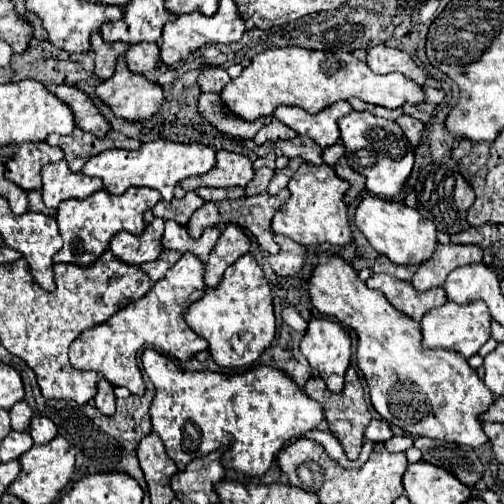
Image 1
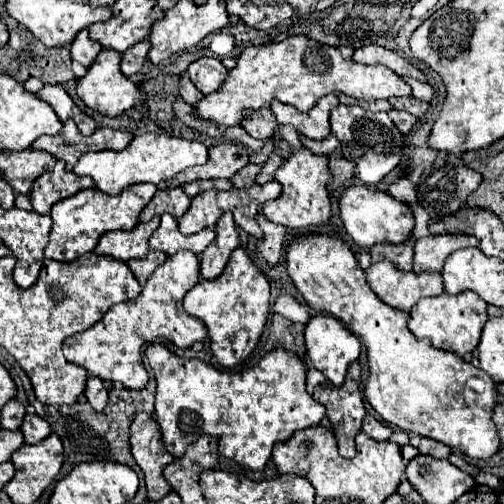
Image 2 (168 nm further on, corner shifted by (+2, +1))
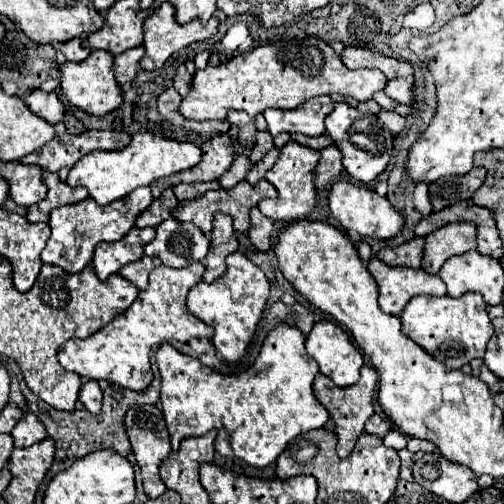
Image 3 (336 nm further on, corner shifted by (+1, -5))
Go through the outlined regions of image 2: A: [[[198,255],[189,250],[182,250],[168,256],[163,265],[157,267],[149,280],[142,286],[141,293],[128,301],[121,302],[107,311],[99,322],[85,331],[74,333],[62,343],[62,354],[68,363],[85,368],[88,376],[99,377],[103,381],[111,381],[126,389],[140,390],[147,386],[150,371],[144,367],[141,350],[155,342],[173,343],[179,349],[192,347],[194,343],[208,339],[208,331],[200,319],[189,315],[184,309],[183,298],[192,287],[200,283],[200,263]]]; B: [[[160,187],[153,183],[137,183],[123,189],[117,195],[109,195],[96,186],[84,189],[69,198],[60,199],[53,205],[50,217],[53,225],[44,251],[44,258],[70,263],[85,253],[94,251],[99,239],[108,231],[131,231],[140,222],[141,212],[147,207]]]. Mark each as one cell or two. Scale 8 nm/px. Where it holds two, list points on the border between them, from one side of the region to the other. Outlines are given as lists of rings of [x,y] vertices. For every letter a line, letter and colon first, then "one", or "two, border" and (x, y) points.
A: one
B: one

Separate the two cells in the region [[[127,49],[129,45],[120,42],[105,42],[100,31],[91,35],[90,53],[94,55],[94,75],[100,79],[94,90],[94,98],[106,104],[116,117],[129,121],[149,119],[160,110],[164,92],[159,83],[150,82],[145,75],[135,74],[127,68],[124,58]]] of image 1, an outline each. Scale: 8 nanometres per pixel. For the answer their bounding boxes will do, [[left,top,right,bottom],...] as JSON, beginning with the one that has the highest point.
[[90,31,129,80],[94,55,164,121]]

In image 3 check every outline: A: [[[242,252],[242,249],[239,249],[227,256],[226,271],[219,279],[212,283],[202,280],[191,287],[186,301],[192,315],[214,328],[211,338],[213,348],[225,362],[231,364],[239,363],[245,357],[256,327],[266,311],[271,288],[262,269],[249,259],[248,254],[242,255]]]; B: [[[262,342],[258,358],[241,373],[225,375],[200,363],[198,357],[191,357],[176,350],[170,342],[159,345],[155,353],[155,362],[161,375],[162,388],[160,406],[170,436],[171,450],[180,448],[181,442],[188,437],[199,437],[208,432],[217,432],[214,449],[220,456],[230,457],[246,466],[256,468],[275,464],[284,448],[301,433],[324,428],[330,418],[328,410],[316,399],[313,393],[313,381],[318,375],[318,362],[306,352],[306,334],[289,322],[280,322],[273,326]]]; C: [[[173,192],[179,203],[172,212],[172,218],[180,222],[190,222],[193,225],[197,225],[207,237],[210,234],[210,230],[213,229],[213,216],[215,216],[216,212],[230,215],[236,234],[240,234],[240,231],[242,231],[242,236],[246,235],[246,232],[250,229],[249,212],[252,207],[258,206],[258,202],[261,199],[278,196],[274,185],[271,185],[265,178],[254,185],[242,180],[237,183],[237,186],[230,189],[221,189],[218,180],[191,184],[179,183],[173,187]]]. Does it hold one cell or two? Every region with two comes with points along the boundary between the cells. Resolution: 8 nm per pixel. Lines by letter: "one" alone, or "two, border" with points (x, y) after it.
A: one
B: one
C: two, border (220, 189), (210, 189), (194, 198), (179, 202)

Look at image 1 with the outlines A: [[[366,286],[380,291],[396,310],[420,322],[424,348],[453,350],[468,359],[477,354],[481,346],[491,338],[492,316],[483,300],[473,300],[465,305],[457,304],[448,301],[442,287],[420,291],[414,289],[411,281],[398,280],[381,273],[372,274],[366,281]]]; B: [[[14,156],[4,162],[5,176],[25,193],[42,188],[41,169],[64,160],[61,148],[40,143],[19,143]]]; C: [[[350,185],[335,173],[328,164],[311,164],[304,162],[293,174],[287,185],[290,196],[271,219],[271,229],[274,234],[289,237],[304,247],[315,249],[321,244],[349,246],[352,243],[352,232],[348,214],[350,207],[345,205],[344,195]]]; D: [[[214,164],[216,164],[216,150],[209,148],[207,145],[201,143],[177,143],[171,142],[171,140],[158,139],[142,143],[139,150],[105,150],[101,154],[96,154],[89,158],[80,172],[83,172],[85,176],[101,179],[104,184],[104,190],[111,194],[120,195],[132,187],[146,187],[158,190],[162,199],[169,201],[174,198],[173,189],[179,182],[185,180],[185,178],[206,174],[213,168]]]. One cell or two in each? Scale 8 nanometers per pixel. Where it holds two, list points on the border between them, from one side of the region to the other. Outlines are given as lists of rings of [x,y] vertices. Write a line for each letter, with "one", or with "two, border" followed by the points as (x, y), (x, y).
A: two, border (448, 301), (429, 309), (420, 321)
B: one
C: one
D: one

